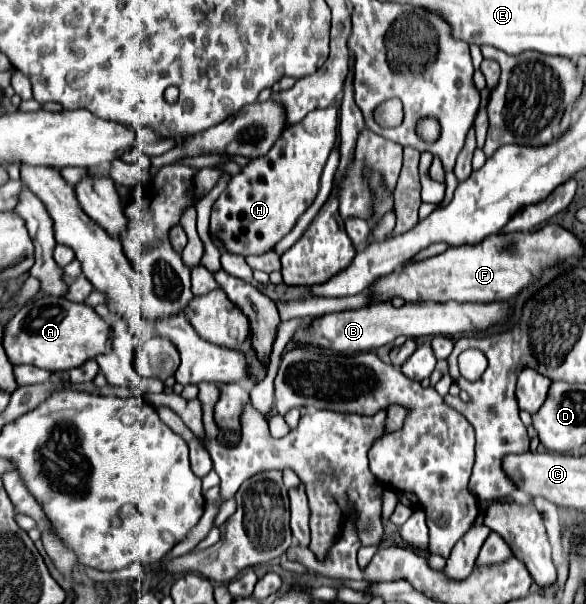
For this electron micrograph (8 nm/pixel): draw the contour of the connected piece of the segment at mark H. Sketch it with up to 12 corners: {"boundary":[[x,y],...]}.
{"boundary":[[335,106],[287,128],[211,208],[225,252],[267,254],[319,192]]}

